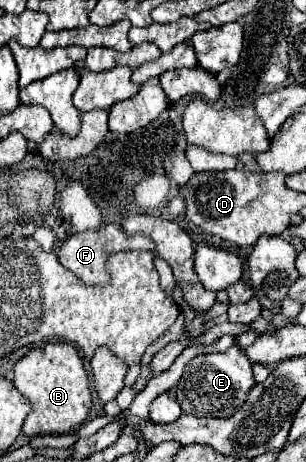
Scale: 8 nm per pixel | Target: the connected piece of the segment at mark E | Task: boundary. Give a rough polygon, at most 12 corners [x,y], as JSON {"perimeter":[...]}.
{"perimeter":[[233,345],[197,355],[177,383],[195,417],[231,417],[255,379]]}

